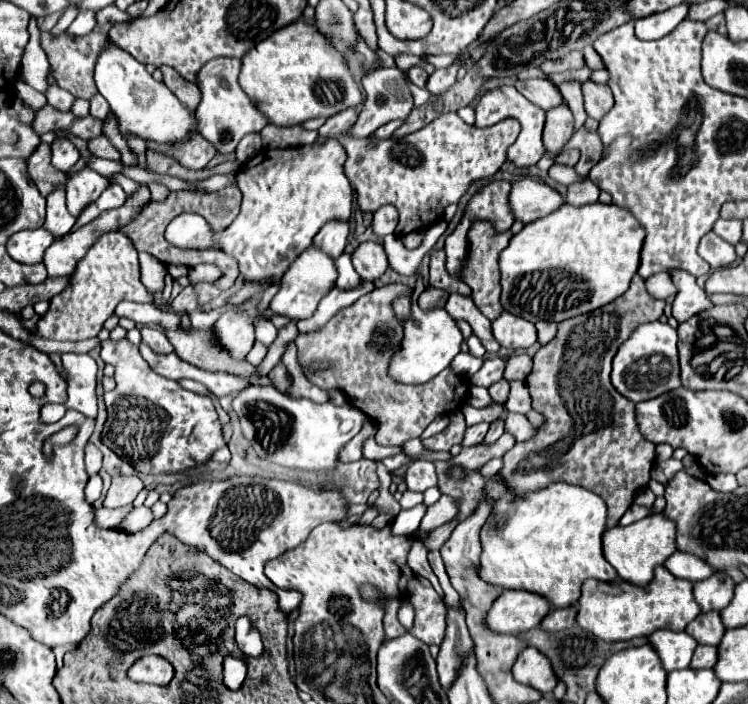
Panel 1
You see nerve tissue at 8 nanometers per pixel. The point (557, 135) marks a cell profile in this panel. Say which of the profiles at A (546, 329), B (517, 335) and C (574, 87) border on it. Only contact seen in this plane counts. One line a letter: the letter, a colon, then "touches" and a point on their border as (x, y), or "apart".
A: apart
B: apart
C: touches (572, 115)

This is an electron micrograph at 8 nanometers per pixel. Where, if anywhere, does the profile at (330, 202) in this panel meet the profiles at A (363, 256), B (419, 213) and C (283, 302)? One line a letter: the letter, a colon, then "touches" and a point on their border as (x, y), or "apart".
A: apart
B: touches (344, 162)
C: touches (283, 275)

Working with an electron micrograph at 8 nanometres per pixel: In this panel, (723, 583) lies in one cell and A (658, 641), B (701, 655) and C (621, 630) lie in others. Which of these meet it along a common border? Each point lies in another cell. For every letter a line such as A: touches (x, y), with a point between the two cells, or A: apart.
A: apart
B: apart
C: touches (695, 598)

